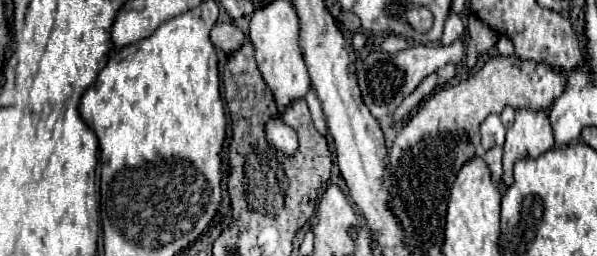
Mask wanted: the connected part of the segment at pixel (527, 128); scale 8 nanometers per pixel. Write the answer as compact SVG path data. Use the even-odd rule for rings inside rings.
M517 110L513 126L507 130L503 144L503 188L513 184L513 164L523 158L537 158L553 148L553 134L547 112Z

